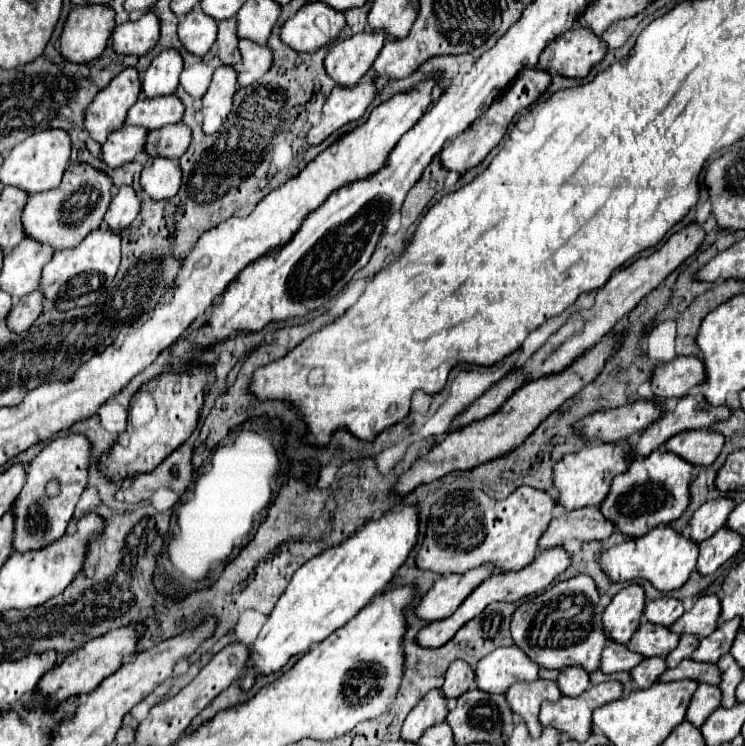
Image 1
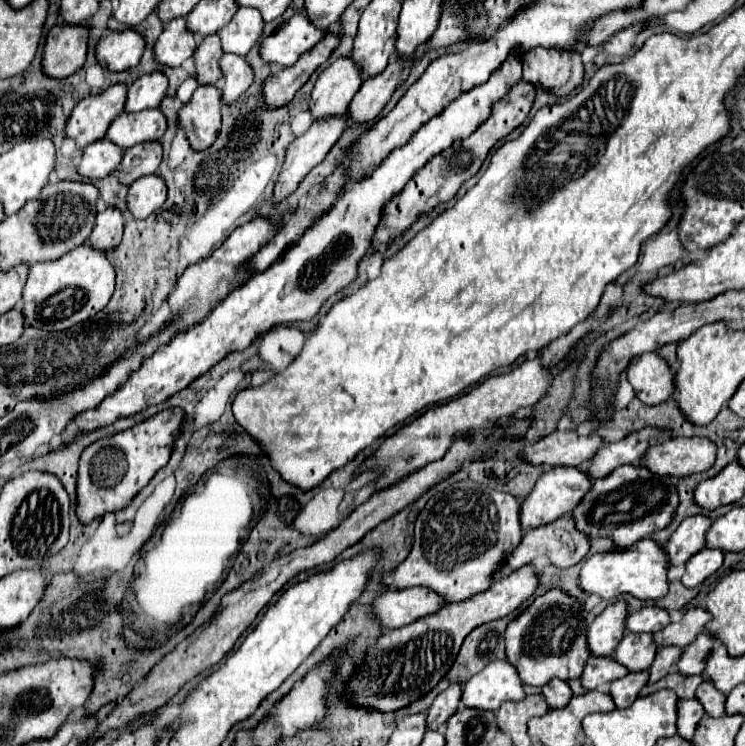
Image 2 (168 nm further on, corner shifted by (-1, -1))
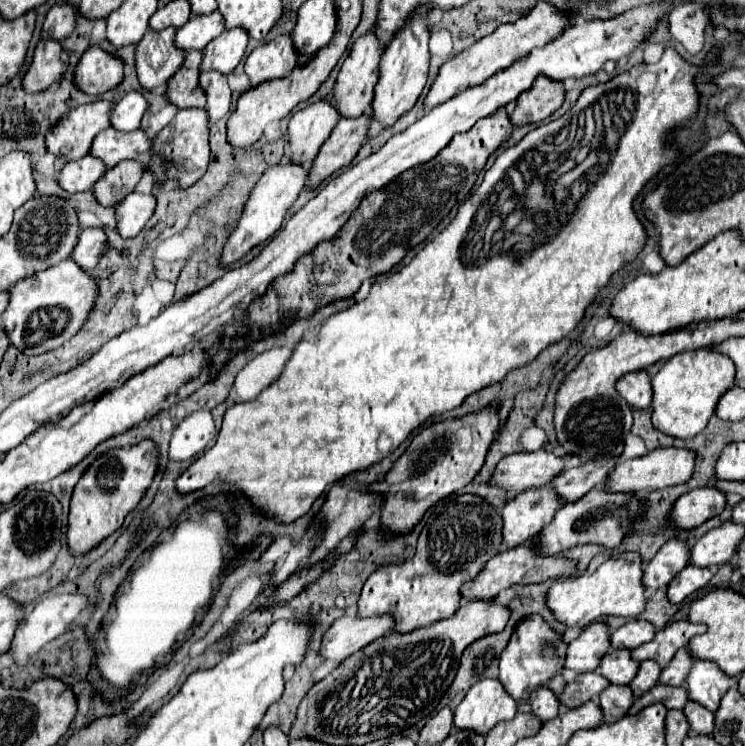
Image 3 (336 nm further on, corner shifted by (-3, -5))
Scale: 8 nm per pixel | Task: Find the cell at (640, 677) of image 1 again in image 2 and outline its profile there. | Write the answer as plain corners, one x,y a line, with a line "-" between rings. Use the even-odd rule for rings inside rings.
649,671
629,673
629,675
625,675
625,677
617,679
617,681
613,681
609,689
611,689
611,695
613,695
615,705
617,705
619,709
629,707
629,705
637,699
641,687
647,685
647,681
649,681

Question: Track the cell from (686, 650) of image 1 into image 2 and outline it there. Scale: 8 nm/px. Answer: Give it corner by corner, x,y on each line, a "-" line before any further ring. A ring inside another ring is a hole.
661,647
657,651
657,657
649,669
651,677
649,677
649,683
655,683
659,679
663,679
669,671
675,671
675,665
677,665
677,659
681,659
683,655
683,649
681,647

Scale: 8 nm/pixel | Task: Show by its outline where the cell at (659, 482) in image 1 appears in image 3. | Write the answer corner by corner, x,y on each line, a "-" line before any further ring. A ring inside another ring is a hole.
593,489
589,491
583,499
575,503
565,503
553,517
553,521
543,527
543,531
533,539
533,545
537,549
537,555
559,555
565,549
571,549
575,545
583,543
597,543
605,545
609,549
617,549
619,543
625,537
627,523
631,523
631,517
641,515
643,505
637,497
633,497
627,503
627,495
623,493
609,493
603,489

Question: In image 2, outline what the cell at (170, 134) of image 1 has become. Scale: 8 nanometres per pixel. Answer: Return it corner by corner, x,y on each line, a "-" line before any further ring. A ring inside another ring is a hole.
161,141
139,143
137,147
131,147
129,151
125,151
123,161
121,161
121,173
119,173
121,183
131,185
135,179
143,175
157,173
161,159
163,159

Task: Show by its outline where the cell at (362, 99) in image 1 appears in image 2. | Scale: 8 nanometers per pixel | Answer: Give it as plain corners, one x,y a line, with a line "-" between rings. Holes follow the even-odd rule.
337,115
337,119
321,119
321,123
315,121
305,135
297,137
287,147
287,157
275,185
277,201
295,191
295,187
311,171
311,167
325,159
325,155
329,153
329,149
335,145
343,131
345,131
343,115

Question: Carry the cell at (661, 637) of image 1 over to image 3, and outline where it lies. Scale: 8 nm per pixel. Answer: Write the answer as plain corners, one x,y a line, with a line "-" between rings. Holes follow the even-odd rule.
609,651
597,671
613,685
627,685
635,677
637,667
639,665
631,659
631,651

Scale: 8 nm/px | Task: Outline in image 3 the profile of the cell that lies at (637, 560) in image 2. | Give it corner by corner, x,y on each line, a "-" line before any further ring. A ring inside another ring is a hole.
607,559
591,575
553,579
547,591
547,607
553,617
567,627
585,627
601,617
639,617
645,611
645,589
641,585
641,559

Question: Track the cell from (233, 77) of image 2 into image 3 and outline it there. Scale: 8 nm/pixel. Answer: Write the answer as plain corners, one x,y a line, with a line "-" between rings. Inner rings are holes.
207,71
201,73
199,77
199,87
207,95
207,117
211,123
219,121
223,115
229,113
231,107
231,89
227,85
227,77
217,73
217,71

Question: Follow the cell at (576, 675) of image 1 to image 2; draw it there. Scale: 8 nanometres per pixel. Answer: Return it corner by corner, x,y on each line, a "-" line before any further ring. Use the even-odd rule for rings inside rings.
553,679
551,683
547,683
543,687
543,695
545,695
549,707
565,707
571,701
573,691
571,691
571,687
569,687
567,681

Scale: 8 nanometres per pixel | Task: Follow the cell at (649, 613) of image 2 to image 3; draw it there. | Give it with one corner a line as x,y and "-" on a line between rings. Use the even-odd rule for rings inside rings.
633,619
633,621
627,621
623,627
619,627
617,631
613,631
609,641
611,641
613,649
629,649
631,651
631,649
639,647
641,643
651,641
653,637
655,637
655,633
653,633
651,623

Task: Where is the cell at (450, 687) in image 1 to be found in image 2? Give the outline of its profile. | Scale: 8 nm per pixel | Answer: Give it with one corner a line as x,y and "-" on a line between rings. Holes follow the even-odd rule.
451,683
443,693
439,693
433,701
433,705
429,707
427,713
427,727
429,729
437,729
441,723
445,723
459,707
461,701
461,685
459,683

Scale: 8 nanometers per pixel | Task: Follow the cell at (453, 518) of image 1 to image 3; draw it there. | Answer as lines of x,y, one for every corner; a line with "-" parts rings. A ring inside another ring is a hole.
453,495
441,499
433,505
423,517
423,531
419,535
417,551
411,559
399,565
385,565
377,569
363,585
361,597
357,601
357,617
375,617
375,615
391,615
395,627
393,633
411,633
419,627
427,627
439,619
447,619
457,611
463,597
459,593
461,585
471,581
483,565
497,555
501,543
501,517
495,509
477,495

